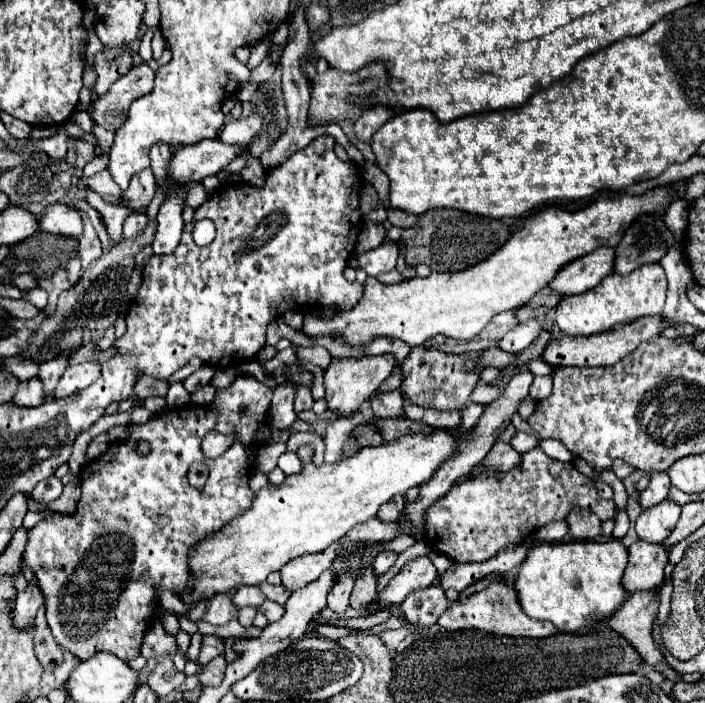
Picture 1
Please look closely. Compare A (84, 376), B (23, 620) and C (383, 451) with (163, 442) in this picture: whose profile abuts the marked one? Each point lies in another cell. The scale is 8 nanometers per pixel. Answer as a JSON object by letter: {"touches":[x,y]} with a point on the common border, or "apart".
{"A":"apart","B":{"touches":[40,589]},"C":{"touches":[207,537]}}

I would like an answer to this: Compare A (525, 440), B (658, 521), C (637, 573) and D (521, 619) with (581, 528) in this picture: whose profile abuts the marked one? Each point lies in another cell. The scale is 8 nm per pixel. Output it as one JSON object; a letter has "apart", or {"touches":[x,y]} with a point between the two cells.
{"A":"apart","B":"apart","C":"apart","D":"apart"}

